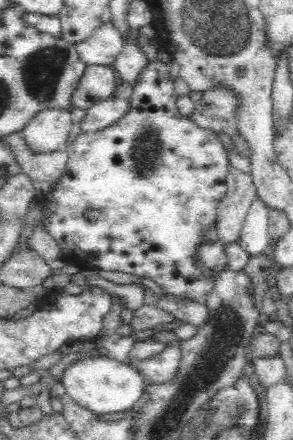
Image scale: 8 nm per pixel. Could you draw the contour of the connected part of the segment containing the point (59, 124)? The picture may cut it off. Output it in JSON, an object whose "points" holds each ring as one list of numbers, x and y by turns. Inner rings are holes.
{"points":[[46,109,33,116,21,130,34,153,63,150,73,122,66,109]]}

